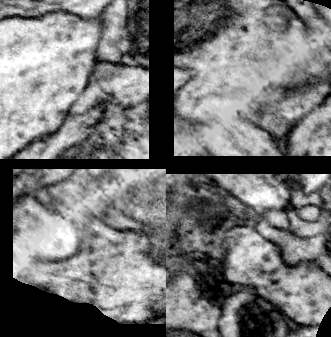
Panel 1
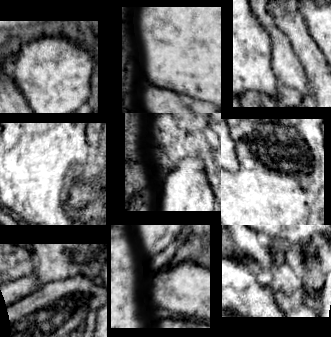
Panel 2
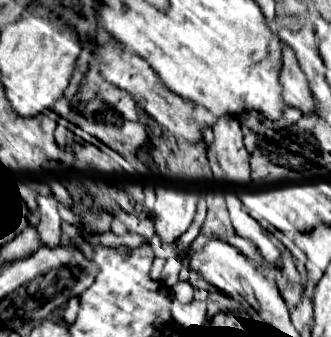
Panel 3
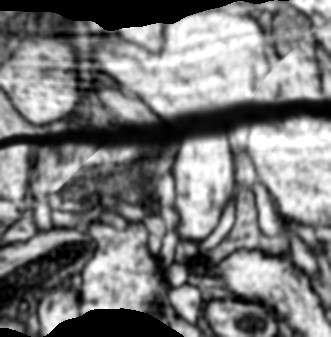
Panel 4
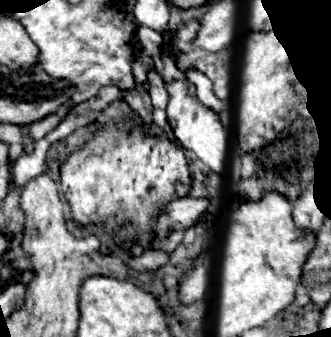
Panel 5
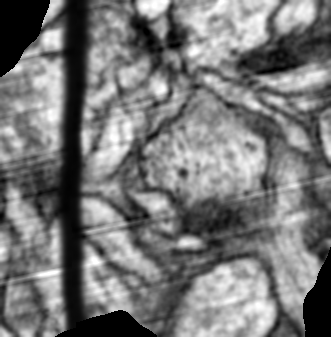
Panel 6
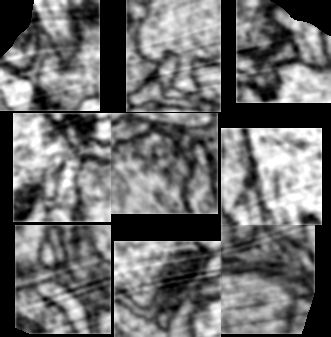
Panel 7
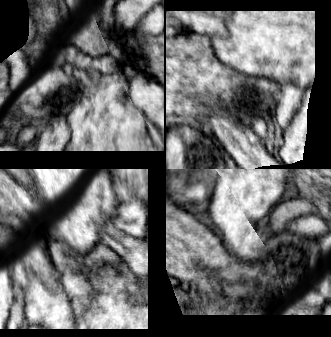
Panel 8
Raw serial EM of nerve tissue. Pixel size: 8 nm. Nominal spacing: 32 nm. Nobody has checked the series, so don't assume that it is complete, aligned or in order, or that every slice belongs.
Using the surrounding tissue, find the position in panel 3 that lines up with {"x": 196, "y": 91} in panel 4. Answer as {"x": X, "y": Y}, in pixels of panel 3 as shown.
{"x": 198, "y": 55}

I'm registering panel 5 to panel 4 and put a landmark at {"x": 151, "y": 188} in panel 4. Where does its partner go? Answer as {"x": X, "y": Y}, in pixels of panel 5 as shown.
{"x": 149, "y": 119}

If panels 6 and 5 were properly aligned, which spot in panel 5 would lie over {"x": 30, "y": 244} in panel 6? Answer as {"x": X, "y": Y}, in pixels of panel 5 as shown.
{"x": 312, "y": 221}

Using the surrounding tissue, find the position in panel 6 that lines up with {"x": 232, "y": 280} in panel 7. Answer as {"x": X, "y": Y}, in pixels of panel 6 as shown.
{"x": 193, "y": 291}

